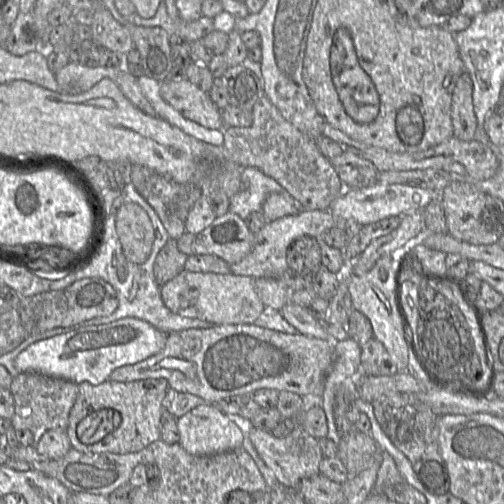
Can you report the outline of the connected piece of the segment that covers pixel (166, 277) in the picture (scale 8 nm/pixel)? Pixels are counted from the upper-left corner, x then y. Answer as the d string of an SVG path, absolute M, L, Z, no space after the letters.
M170 239L158 253L154 267L156 283L162 287L179 275L185 267L188 256L177 248L176 240Z

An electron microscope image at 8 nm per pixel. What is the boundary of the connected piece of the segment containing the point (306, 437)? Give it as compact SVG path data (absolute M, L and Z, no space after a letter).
M246 426L246 435L283 488L296 490L303 479L320 473L319 466L323 455L319 446L319 439L307 433L302 427L297 426L286 437L277 438L271 432L253 426Z

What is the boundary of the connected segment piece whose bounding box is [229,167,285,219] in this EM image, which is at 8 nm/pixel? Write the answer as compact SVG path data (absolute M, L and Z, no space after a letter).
M254 167L244 168L241 174L242 187L229 198L229 212L246 219L252 212L262 210L267 196L285 189L273 178Z

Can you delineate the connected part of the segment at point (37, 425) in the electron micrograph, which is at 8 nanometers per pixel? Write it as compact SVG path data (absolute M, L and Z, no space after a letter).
M25 372L13 377L9 391L15 403L10 422L16 430L30 430L34 435L32 446L36 447L41 436L47 431L67 428L69 414L79 392L79 384L59 377Z

